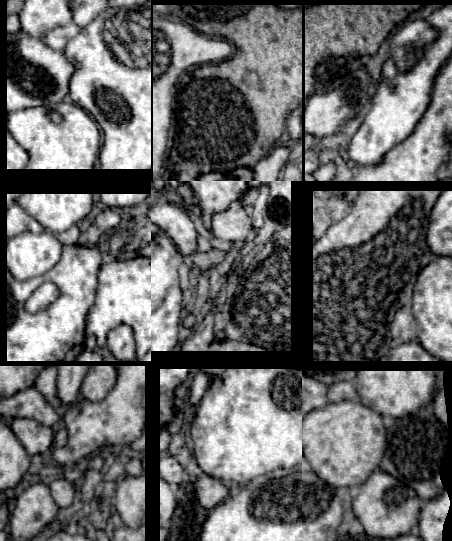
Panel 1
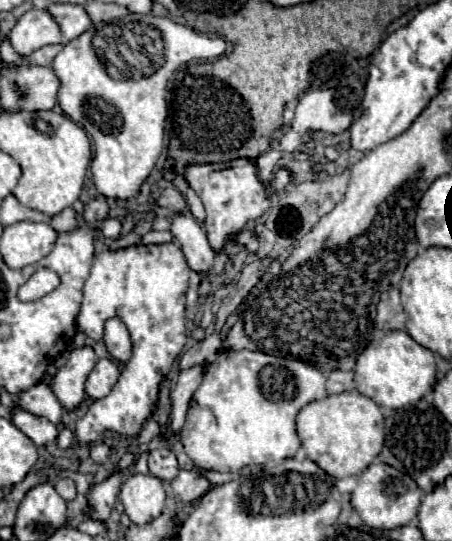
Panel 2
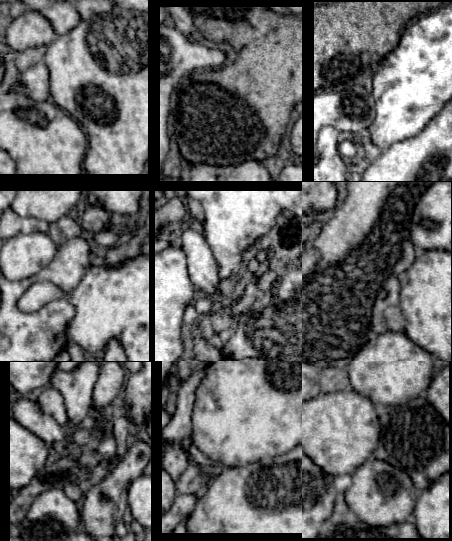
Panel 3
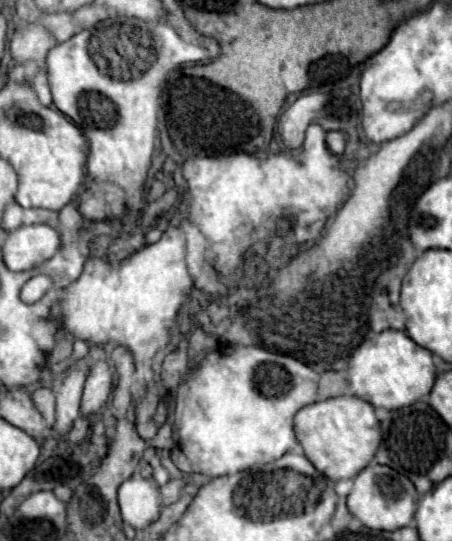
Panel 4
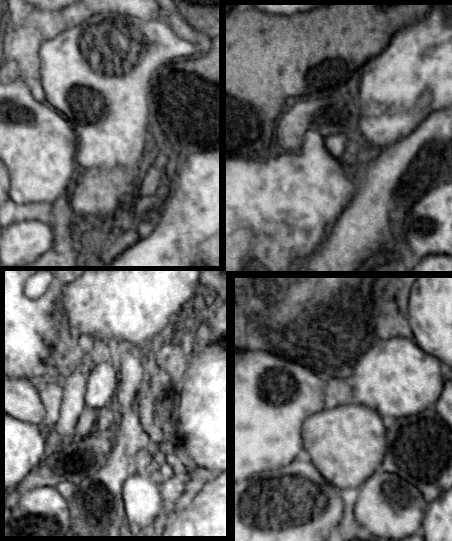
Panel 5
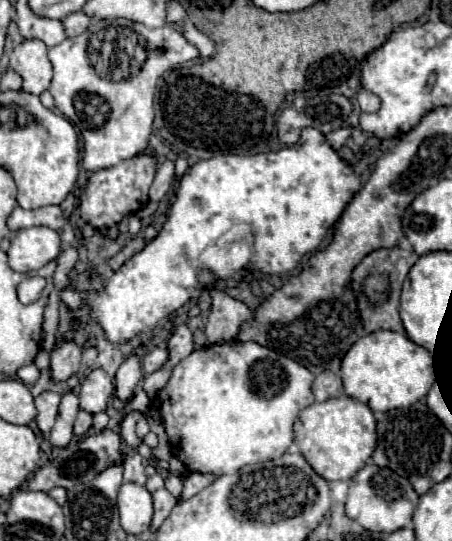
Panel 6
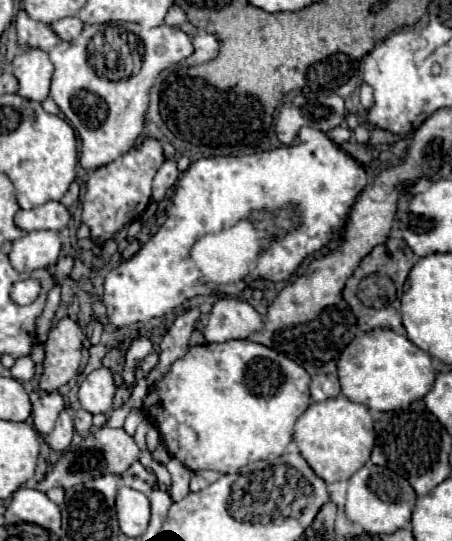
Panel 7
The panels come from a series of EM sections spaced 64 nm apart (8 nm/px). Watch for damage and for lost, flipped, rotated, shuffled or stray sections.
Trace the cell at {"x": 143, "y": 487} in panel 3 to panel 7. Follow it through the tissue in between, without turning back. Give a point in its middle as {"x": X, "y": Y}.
{"x": 133, "y": 508}

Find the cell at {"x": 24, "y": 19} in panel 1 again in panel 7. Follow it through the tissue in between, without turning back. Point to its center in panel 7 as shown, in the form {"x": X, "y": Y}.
{"x": 33, "y": 68}

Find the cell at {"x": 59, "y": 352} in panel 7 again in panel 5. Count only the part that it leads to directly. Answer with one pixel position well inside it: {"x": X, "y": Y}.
{"x": 74, "y": 355}

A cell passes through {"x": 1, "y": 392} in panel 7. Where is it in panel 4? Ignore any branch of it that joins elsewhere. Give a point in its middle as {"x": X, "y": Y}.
{"x": 17, "y": 408}

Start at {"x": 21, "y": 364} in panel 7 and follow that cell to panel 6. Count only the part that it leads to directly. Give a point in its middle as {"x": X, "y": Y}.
{"x": 28, "y": 374}

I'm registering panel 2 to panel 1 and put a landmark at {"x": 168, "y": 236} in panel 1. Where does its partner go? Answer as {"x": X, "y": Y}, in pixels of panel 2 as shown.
{"x": 178, "y": 246}

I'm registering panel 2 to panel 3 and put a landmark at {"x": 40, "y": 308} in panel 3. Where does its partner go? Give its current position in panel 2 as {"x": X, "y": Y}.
{"x": 42, "y": 298}

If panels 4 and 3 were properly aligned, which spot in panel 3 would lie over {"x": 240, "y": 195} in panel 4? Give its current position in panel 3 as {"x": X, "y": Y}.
{"x": 243, "y": 205}

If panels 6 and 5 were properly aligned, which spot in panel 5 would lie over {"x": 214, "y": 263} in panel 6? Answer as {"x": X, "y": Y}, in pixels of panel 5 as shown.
{"x": 206, "y": 258}

